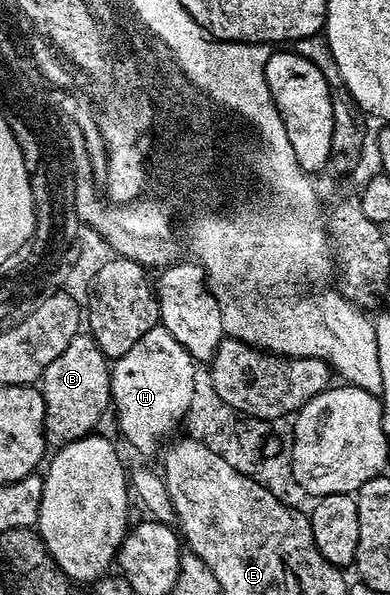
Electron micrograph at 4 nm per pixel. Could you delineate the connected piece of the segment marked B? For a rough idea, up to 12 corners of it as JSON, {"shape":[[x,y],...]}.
{"shape":[[89,333],[39,380],[50,448],[94,434],[110,360]]}

